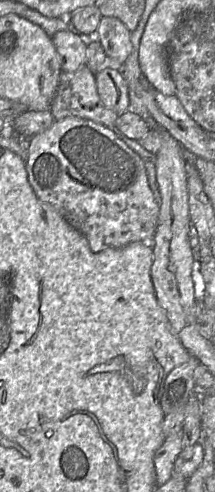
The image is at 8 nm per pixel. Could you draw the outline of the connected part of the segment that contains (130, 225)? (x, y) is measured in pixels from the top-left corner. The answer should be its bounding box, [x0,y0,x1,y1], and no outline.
[26,116,159,253]

